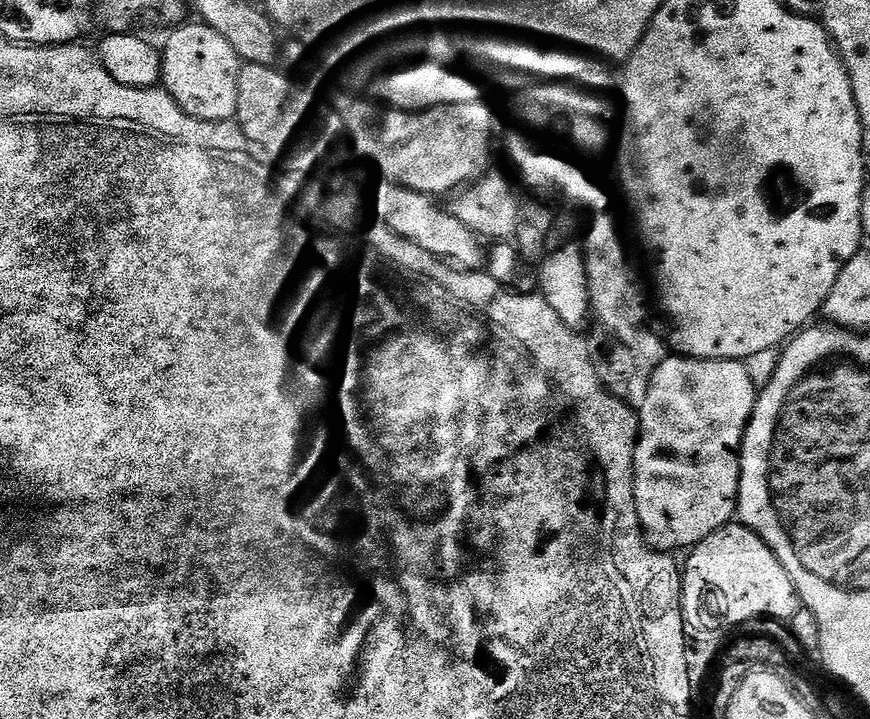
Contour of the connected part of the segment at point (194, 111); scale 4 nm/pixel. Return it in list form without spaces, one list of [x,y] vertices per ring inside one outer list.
[[[185,22],[167,33],[168,41],[162,44],[160,58],[160,84],[186,115],[210,122],[231,121],[238,106],[238,74],[242,61],[238,54],[234,54],[234,46],[230,46],[230,42],[226,42],[226,38],[218,34],[218,30],[203,22],[195,23]]]

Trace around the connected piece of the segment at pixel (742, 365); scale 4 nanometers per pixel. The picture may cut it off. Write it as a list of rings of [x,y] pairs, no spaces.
[[[679,354],[669,355],[653,370],[648,378],[646,390],[646,402],[638,409],[640,418],[640,437],[636,443],[634,454],[634,498],[640,526],[644,530],[645,537],[651,547],[666,553],[671,553],[672,548],[684,548],[691,550],[714,534],[719,528],[724,527],[737,515],[738,501],[740,499],[740,448],[744,444],[744,431],[752,417],[752,411],[756,405],[758,387],[752,381],[747,363],[743,360],[695,360],[689,356]]]

